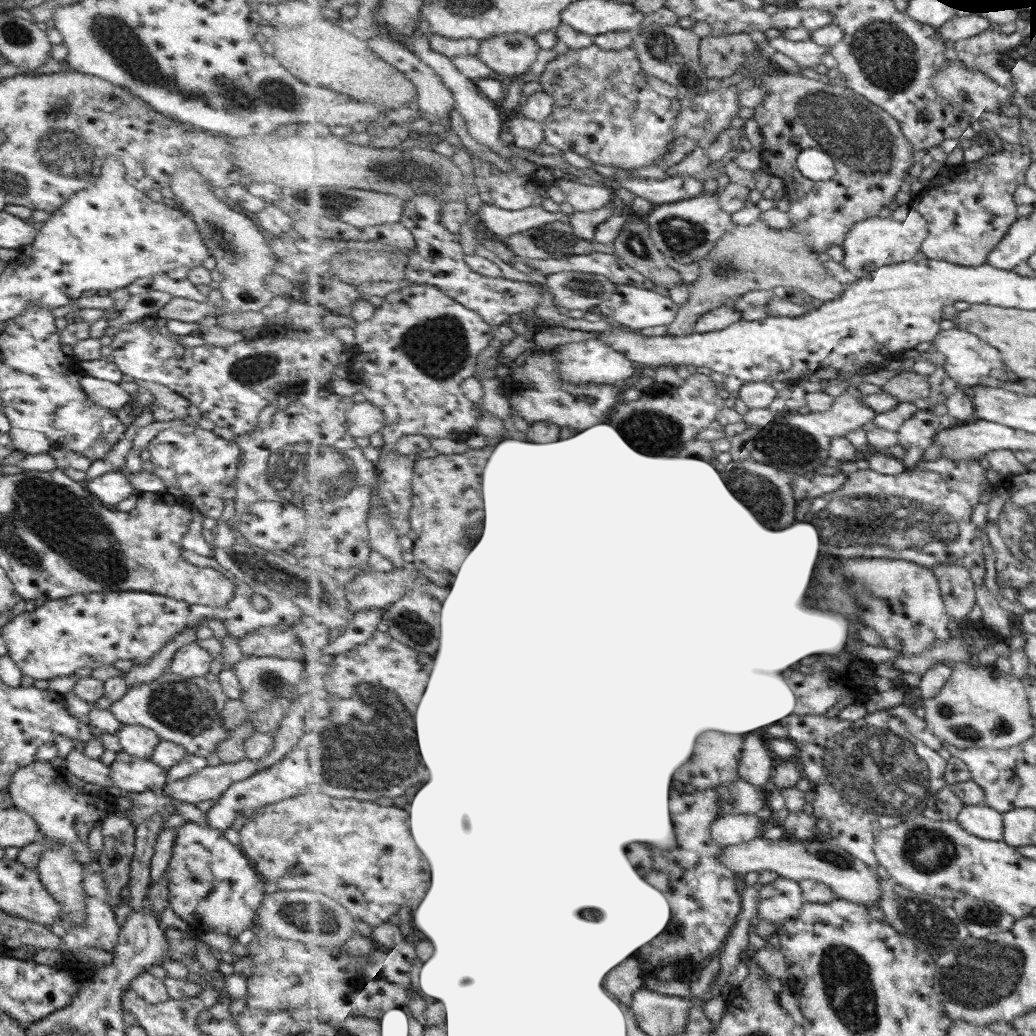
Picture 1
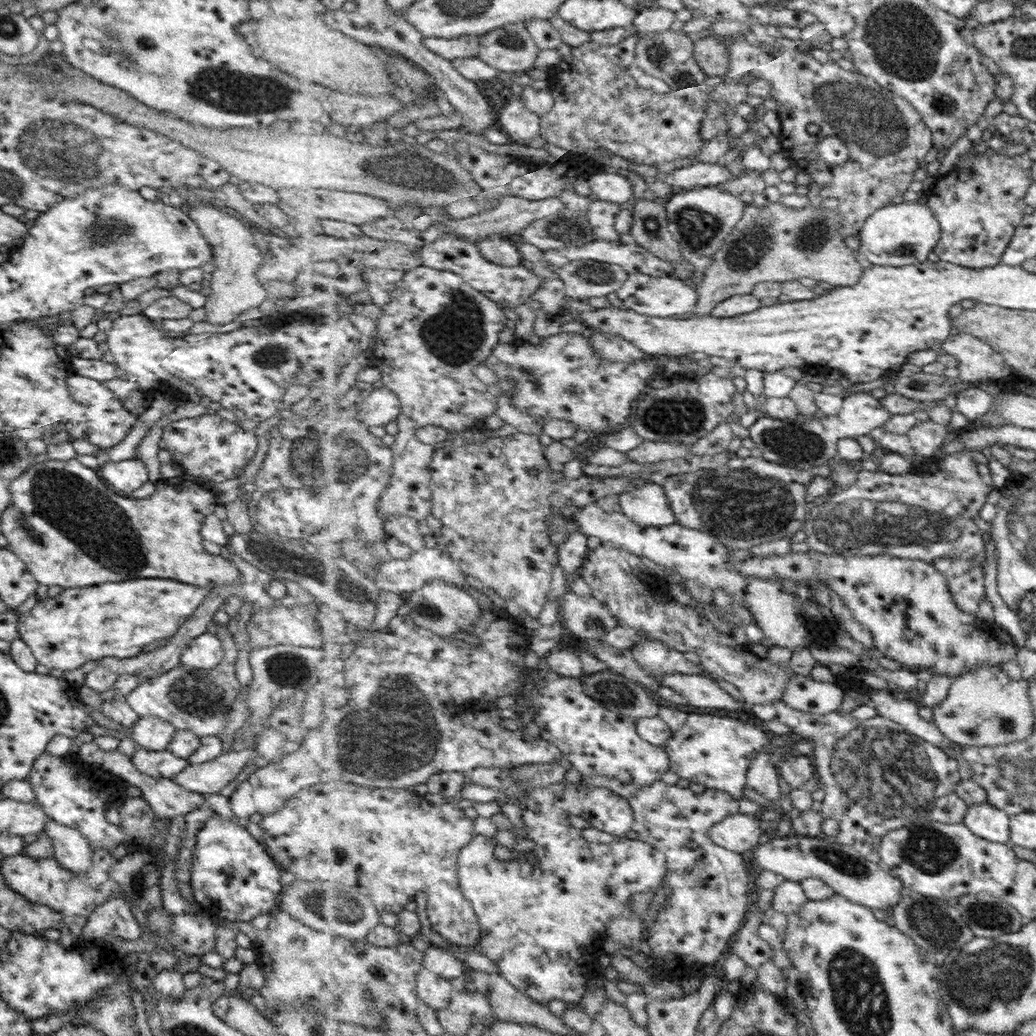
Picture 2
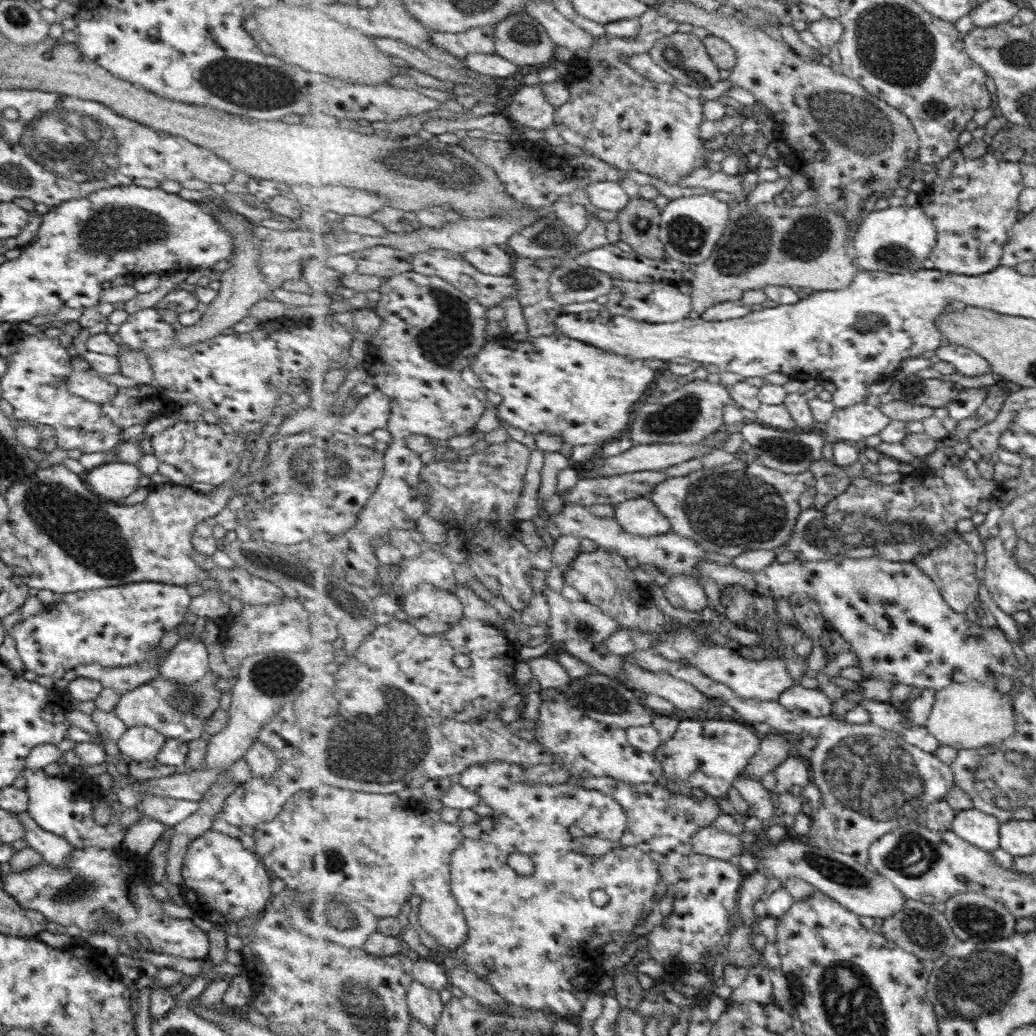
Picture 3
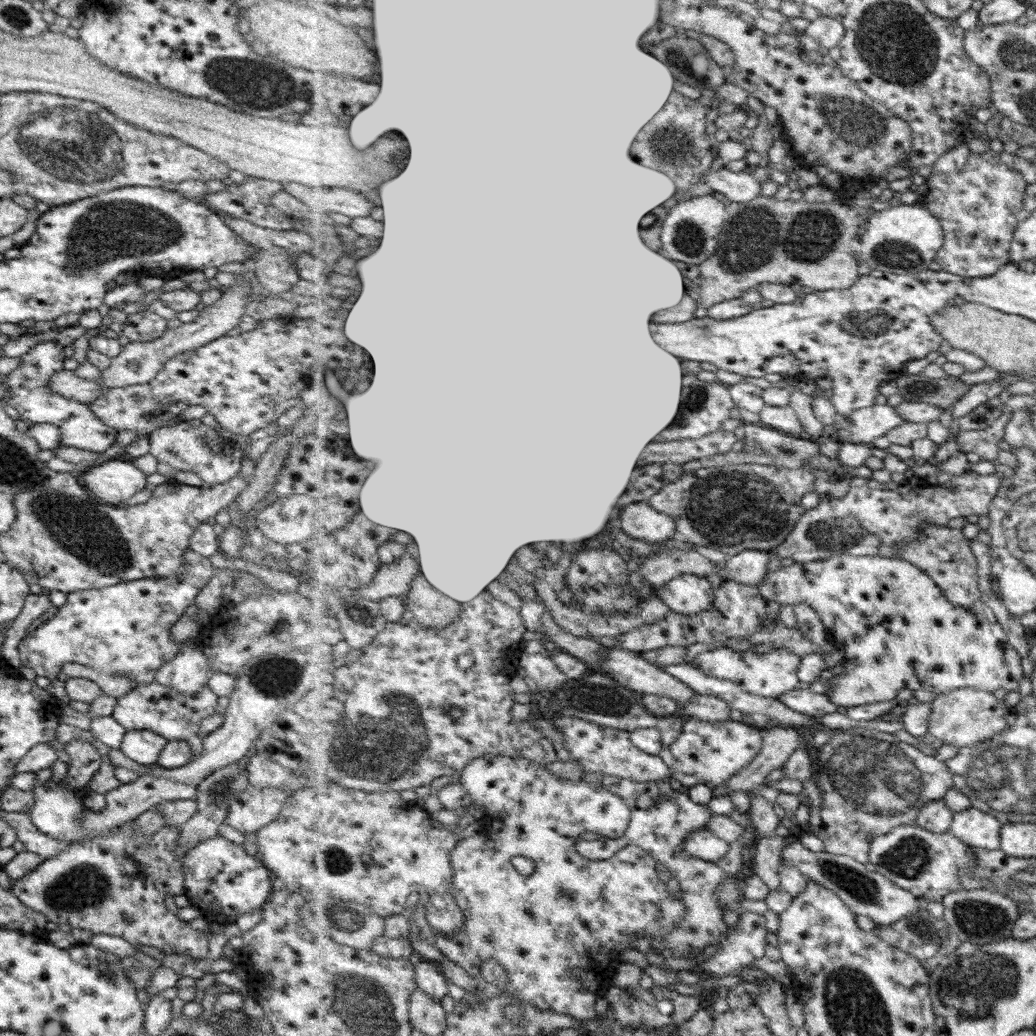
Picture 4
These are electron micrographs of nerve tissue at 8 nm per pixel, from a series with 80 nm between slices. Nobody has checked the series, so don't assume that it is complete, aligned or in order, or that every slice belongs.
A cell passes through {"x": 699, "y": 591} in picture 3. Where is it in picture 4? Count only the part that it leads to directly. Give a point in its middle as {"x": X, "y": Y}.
{"x": 691, "y": 595}

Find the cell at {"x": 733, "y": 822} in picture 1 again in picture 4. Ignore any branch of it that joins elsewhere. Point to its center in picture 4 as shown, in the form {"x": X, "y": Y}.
{"x": 702, "y": 845}

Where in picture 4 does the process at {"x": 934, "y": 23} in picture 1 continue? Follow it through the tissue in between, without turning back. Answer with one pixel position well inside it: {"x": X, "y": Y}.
{"x": 951, "y": 0}

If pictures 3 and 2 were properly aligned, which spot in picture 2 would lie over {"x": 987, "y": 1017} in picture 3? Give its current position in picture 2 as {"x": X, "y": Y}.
{"x": 998, "y": 1011}

